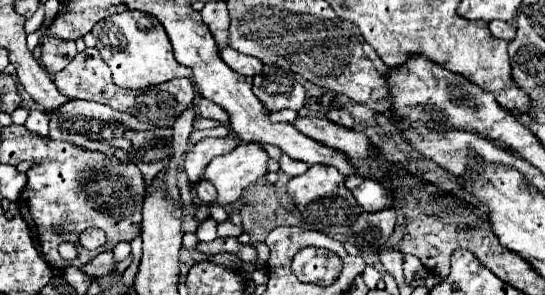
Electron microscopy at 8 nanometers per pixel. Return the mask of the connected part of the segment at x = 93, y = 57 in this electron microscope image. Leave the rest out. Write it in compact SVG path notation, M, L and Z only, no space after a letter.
M85 48L83 52L79 52L69 66L65 66L65 70L57 72L53 76L55 86L59 88L61 94L69 96L69 98L77 98L77 100L93 100L93 102L101 102L107 104L119 112L131 112L135 118L143 120L147 118L147 122L155 128L169 128L173 126L175 118L193 104L195 98L195 90L189 78L173 78L161 86L149 86L145 90L123 90L119 86L113 84L109 72L107 72L107 64L103 62L103 58L99 56L97 48Z

